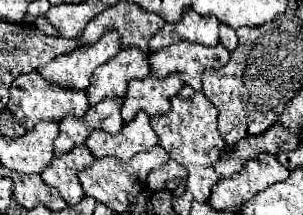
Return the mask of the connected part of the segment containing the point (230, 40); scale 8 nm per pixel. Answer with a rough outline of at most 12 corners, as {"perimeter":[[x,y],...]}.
{"perimeter":[[221,24],[219,38],[229,50],[237,46],[237,34]]}

